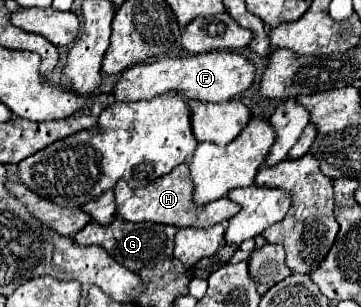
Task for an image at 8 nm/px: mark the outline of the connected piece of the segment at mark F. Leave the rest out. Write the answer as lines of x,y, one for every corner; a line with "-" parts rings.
217,50
195,54
187,58
161,58
157,62
143,62
127,68
121,80
113,88
113,96
117,102
131,102
131,100
149,100
157,94
177,90
191,100
203,102
225,102
231,100
235,94
247,90
253,82
255,66
245,58
231,50

